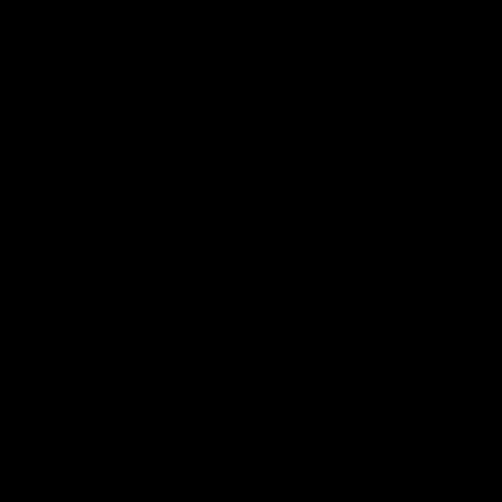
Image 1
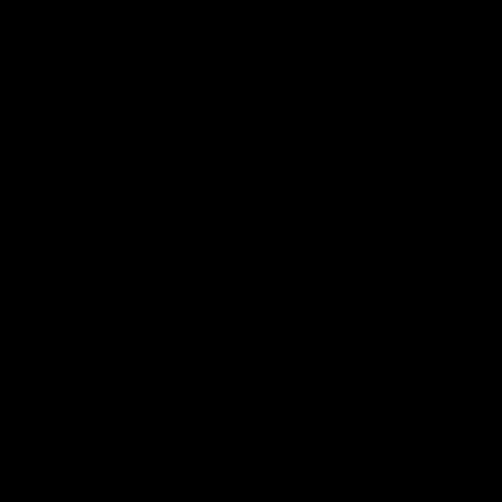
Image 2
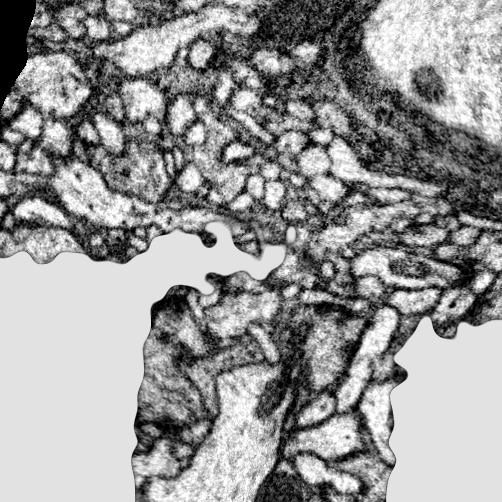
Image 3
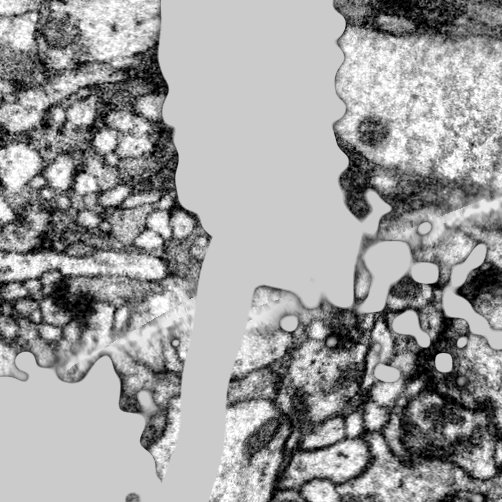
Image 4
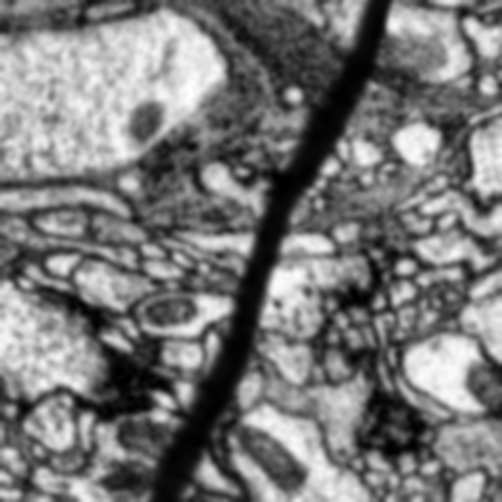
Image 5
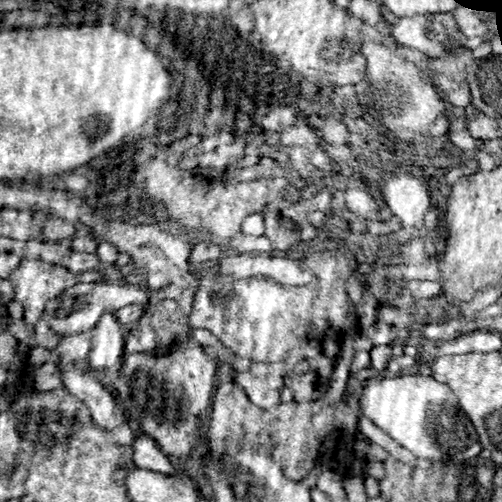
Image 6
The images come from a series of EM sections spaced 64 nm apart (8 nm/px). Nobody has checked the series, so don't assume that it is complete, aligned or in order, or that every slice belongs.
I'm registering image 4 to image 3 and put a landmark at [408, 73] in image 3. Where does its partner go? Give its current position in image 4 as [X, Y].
[355, 122]

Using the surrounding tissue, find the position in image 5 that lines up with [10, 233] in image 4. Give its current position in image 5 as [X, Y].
[419, 212]

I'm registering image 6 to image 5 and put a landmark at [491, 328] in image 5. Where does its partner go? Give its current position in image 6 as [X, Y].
[461, 378]

